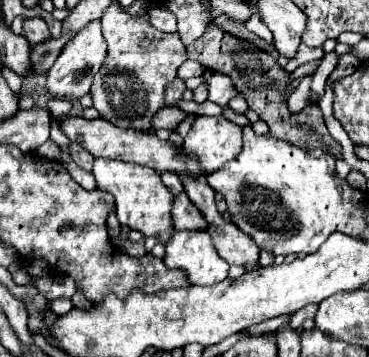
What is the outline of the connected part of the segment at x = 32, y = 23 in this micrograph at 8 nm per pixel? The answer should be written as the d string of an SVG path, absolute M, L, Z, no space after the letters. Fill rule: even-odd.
M38 16L24 20L24 32L22 32L22 34L26 36L26 40L30 40L32 46L34 46L36 42L42 42L42 40L46 40L46 38L50 36L46 22L44 22L42 18L38 18Z

